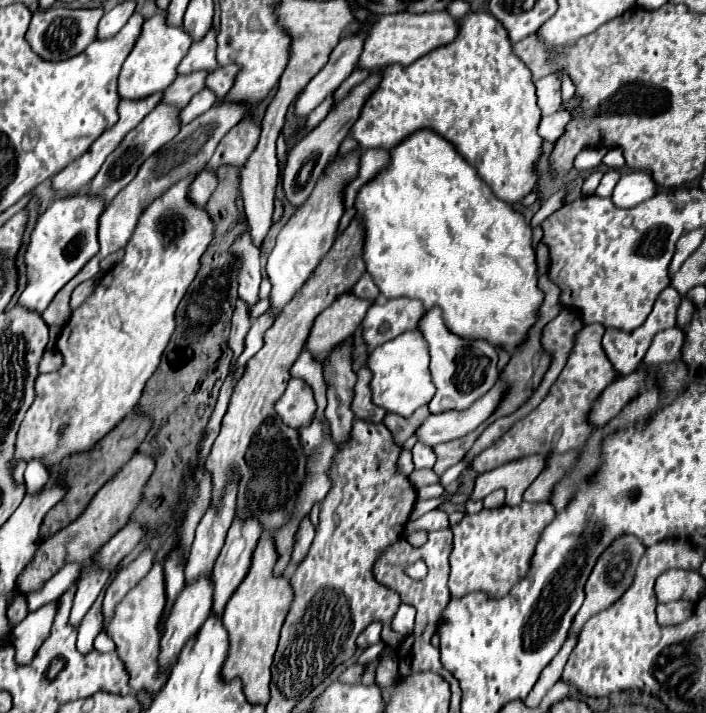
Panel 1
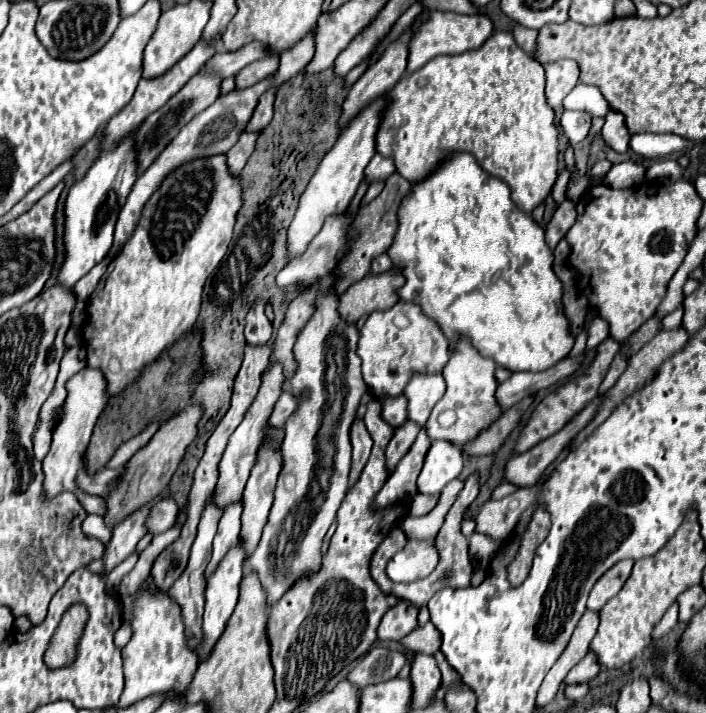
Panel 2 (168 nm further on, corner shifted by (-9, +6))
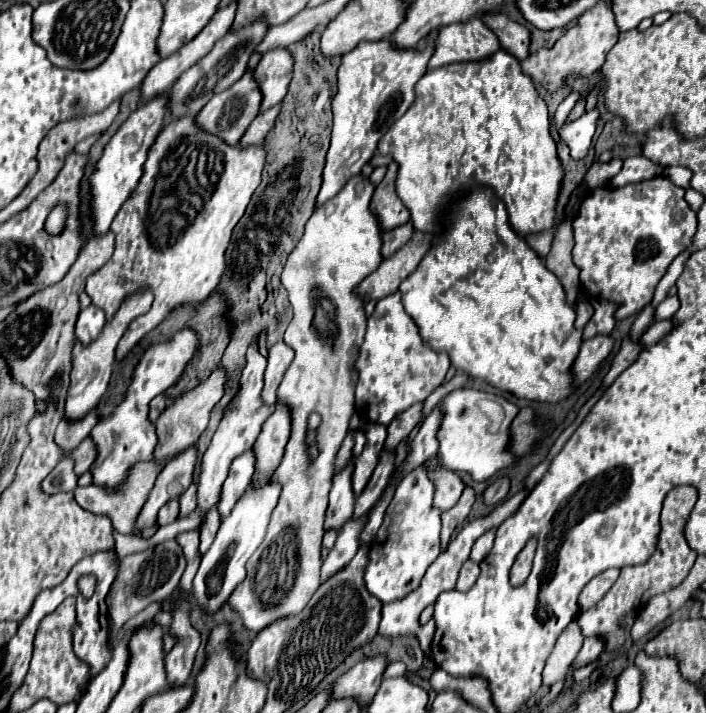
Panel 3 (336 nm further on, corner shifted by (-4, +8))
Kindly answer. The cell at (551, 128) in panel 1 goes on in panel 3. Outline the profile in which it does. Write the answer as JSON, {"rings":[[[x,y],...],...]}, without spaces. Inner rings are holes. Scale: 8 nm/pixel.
{"rings":[[[591,108],[575,122],[561,128],[561,138],[569,146],[569,154],[573,160],[583,160],[591,146],[591,138],[595,134],[595,124],[599,118],[599,110]]]}

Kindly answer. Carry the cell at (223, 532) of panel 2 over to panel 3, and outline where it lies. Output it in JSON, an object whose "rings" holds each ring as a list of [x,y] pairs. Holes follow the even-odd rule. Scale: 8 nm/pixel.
{"rings":[[[249,448],[247,452],[243,452],[241,456],[237,456],[231,462],[231,470],[229,470],[229,476],[223,484],[221,502],[219,502],[221,516],[227,516],[227,512],[231,512],[231,508],[235,506],[235,500],[251,484],[253,472],[255,472],[255,452],[253,452],[253,448]]]}

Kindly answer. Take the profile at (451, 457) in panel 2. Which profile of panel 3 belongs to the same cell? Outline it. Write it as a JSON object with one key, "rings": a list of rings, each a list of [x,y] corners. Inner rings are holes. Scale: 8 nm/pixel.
{"rings":[[[425,468],[411,470],[395,490],[395,496],[385,512],[383,524],[369,548],[369,562],[365,568],[365,588],[381,604],[401,600],[413,592],[427,568],[441,554],[441,514],[433,508],[433,482]]]}

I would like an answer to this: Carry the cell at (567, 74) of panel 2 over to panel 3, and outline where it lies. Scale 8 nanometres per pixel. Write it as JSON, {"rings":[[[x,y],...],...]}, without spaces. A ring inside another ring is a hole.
{"rings":[[[603,2],[595,8],[591,8],[589,12],[585,12],[577,24],[573,28],[569,28],[557,42],[553,48],[541,48],[539,52],[527,56],[521,64],[523,72],[529,74],[535,82],[543,84],[549,92],[555,88],[561,88],[561,84],[567,80],[569,74],[575,76],[589,76],[595,70],[599,70],[605,62],[607,52],[615,46],[619,38],[619,30],[615,28],[615,18],[613,18],[613,10],[611,4]]]}

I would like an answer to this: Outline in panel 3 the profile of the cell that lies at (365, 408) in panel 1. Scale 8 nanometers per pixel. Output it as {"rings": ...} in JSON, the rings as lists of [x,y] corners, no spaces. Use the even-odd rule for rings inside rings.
{"rings":[[[413,404],[405,412],[401,412],[387,428],[389,436],[385,440],[385,450],[387,452],[395,452],[399,442],[405,440],[419,422],[423,422],[423,404]]]}

